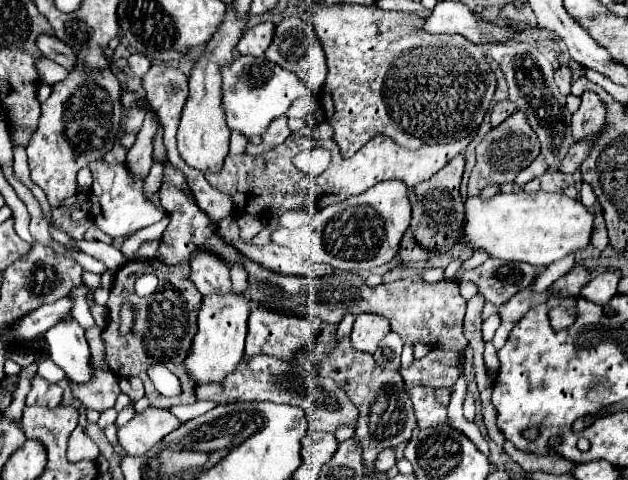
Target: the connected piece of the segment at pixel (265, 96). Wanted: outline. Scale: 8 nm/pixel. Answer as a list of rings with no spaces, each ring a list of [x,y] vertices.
[[[234,54],[232,66],[222,68],[222,90],[224,90],[222,106],[226,112],[228,126],[232,130],[242,132],[248,138],[262,136],[266,126],[274,118],[284,116],[296,98],[312,94],[308,84],[304,84],[300,78],[296,78],[296,74],[280,68],[278,64],[272,64],[266,58],[252,58],[240,54]]]

